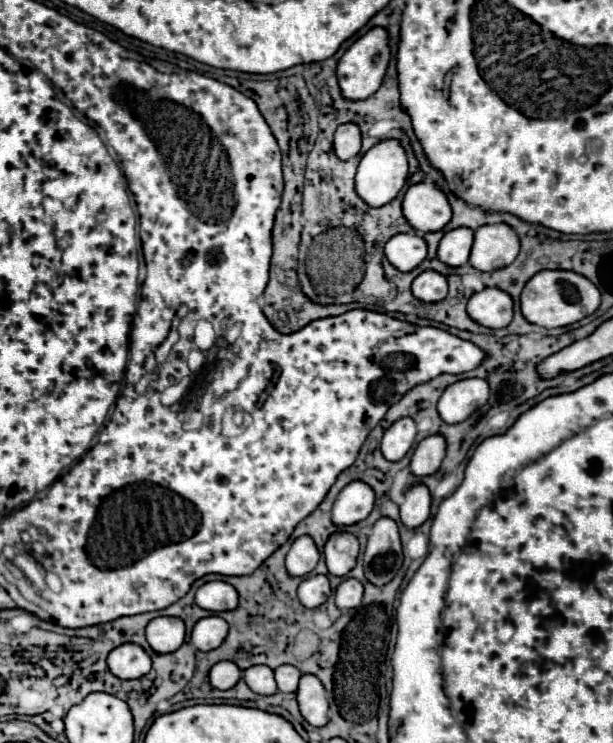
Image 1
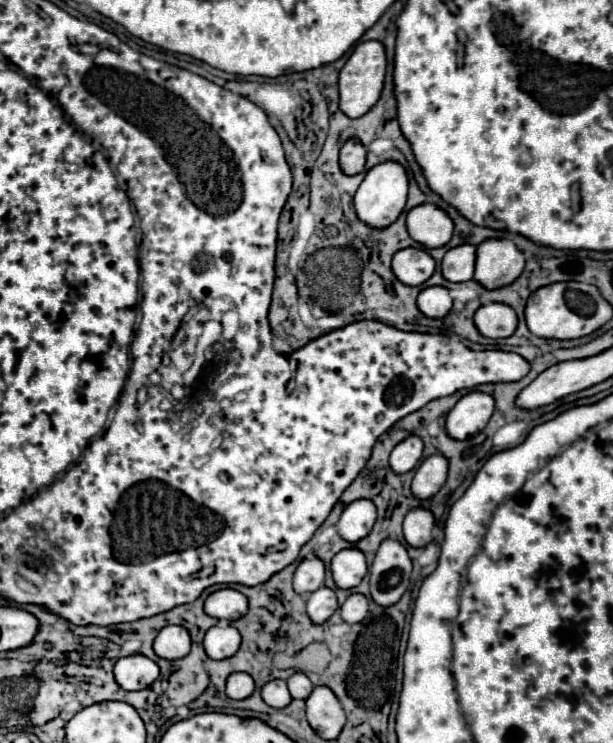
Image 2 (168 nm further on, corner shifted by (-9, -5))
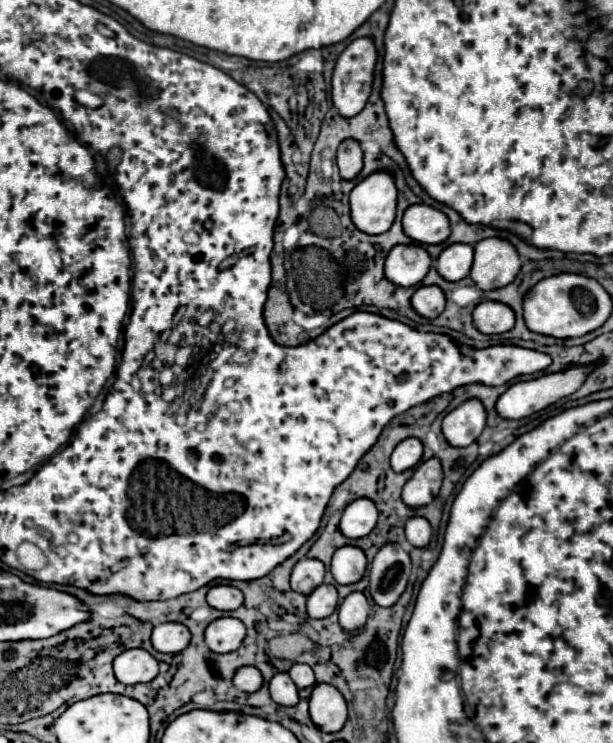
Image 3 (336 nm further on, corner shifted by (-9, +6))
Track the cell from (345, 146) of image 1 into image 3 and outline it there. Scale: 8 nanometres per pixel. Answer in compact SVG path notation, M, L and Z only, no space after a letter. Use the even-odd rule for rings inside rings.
M343 140L337 148L337 166L345 180L355 178L363 168L363 150L357 140Z

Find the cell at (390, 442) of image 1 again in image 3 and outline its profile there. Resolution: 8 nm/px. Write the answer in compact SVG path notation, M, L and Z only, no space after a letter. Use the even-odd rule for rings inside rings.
M405 438L401 440L393 454L391 454L391 468L395 472L403 472L403 470L409 470L409 468L415 468L419 462L421 462L421 456L423 456L423 444L419 438Z

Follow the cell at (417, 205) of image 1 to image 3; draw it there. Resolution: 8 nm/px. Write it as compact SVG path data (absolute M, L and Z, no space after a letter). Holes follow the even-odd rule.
M413 204L403 214L405 234L421 244L441 244L449 238L449 218L427 204Z

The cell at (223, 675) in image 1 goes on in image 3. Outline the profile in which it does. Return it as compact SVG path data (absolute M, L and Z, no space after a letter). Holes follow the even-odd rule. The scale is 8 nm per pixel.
M243 666L243 668L239 668L239 670L235 672L233 684L235 684L241 692L251 694L251 692L257 692L257 690L261 688L263 676L261 676L261 672L259 672L255 666Z

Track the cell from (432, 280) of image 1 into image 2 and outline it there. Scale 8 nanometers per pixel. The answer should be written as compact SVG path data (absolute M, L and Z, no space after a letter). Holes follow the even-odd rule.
M427 287L417 297L419 311L429 319L441 319L451 311L451 297L445 287Z

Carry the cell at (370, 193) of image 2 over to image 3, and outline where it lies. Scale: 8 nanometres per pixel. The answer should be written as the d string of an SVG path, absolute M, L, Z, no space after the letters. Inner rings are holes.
M387 170L365 176L351 190L353 224L367 234L383 234L391 228L397 208L395 178Z

